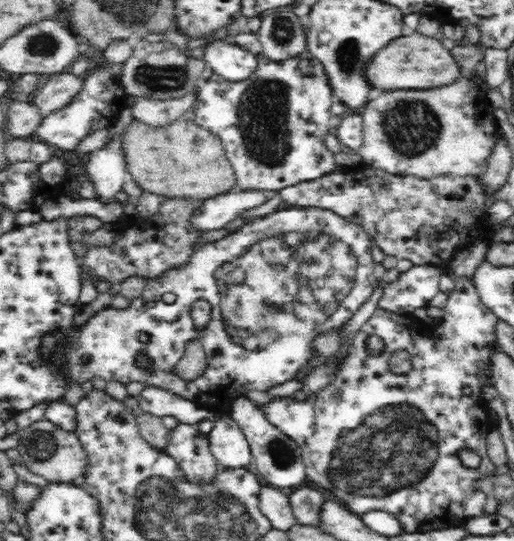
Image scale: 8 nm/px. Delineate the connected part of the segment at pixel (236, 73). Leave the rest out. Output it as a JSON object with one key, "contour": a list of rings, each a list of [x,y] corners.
{"contour":[[[226,40],[207,42],[204,58],[208,62],[208,68],[230,81],[243,80],[253,72],[256,65],[252,52]]]}

